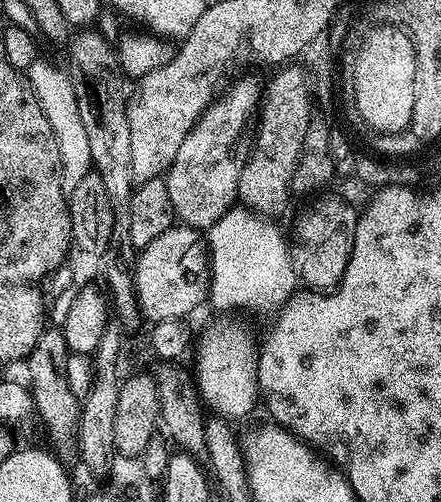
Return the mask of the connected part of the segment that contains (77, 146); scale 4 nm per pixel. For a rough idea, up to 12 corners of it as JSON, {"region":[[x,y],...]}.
{"region":[[38,58],[28,83],[53,128],[68,196],[93,162],[75,88]]}

